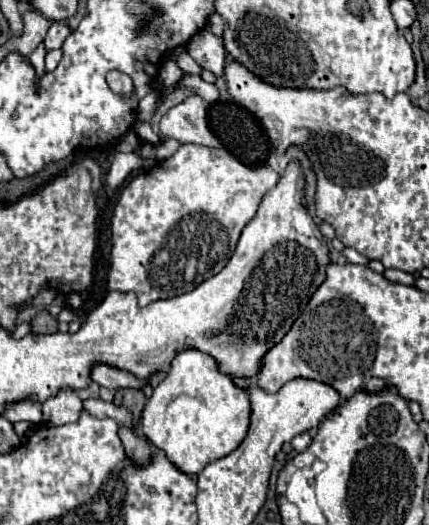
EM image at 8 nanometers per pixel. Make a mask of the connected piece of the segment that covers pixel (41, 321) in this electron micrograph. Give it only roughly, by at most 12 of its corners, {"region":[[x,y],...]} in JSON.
{"region":[[41,310],[31,320],[35,334],[57,332],[57,318]]}

